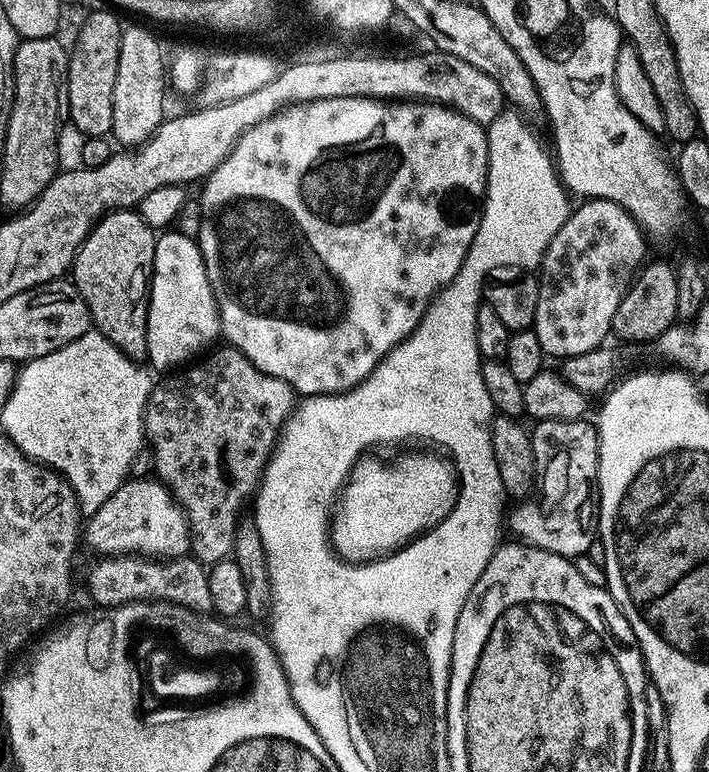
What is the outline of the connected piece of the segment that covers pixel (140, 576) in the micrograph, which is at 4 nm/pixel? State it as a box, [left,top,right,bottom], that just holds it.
[86,557,213,616]

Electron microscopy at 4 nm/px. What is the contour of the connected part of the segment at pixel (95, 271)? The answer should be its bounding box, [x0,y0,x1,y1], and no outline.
[70,210,157,362]

